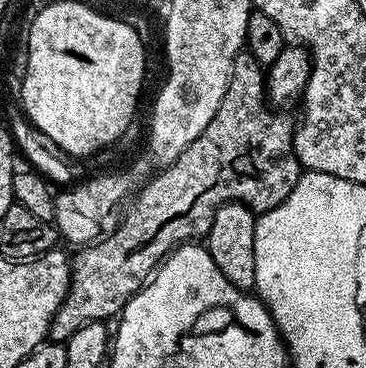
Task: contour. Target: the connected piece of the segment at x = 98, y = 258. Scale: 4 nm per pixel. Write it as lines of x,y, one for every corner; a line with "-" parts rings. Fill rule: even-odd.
240,52
231,69
231,79
221,100
221,108
217,108
205,132
201,132
201,136
197,136
197,140
193,140
193,144
189,144
189,148
185,148
185,152
181,152
181,156
177,156
177,160
164,169
167,170
164,174
157,175
140,192
135,203
132,201
126,207
125,217
112,234
82,247
76,253
79,255
71,258
69,292
63,307
51,321
50,341
65,344
77,328
85,328
85,324
90,322
111,320
122,314
129,299
147,285
151,275
159,269
159,263
172,250
192,240
206,239
215,214
224,202
241,202
256,212
272,210
284,202
298,184
301,173
299,158
295,155
296,123
293,118
291,122
287,114
290,113
276,112
265,104
264,67
252,54

